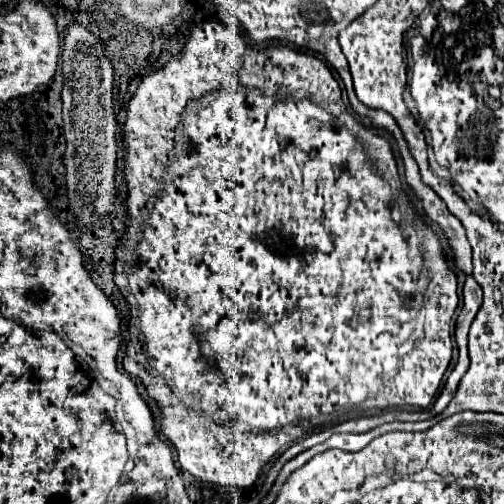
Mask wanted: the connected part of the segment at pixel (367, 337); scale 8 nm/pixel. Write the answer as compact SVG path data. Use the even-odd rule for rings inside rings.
M203 23L201 27L193 29L189 41L181 49L181 53L173 57L173 61L169 61L161 71L143 77L137 93L127 105L127 121L123 131L127 141L125 179L129 185L127 207L131 225L127 231L129 235L117 247L117 259L125 261L125 253L131 253L131 249L135 249L135 259L125 261L125 275L129 289L139 303L143 353L147 353L147 365L151 365L151 369L159 373L155 381L143 381L143 385L163 411L161 431L177 449L183 471L189 471L193 477L217 485L249 487L255 483L261 467L273 455L287 449L285 445L293 443L293 439L297 437L301 439L313 427L331 423L333 419L339 419L353 409L427 409L433 403L453 351L451 319L459 303L457 277L447 267L437 237L433 235L431 243L429 229L417 223L413 219L413 213L411 219L407 219L407 211L413 211L413 207L401 189L389 143L381 141L379 135L363 127L345 109L339 83L333 79L329 67L321 59L297 53L289 47L257 49L255 45L247 43L237 29L231 29L225 23ZM151 185L155 185L153 189L163 189L161 193L155 191L153 201L159 195L155 205L149 205ZM145 205L147 233L143 233L143 241L139 241L131 235L131 227L141 227ZM419 311L423 313L423 329L419 329L415 321Z

